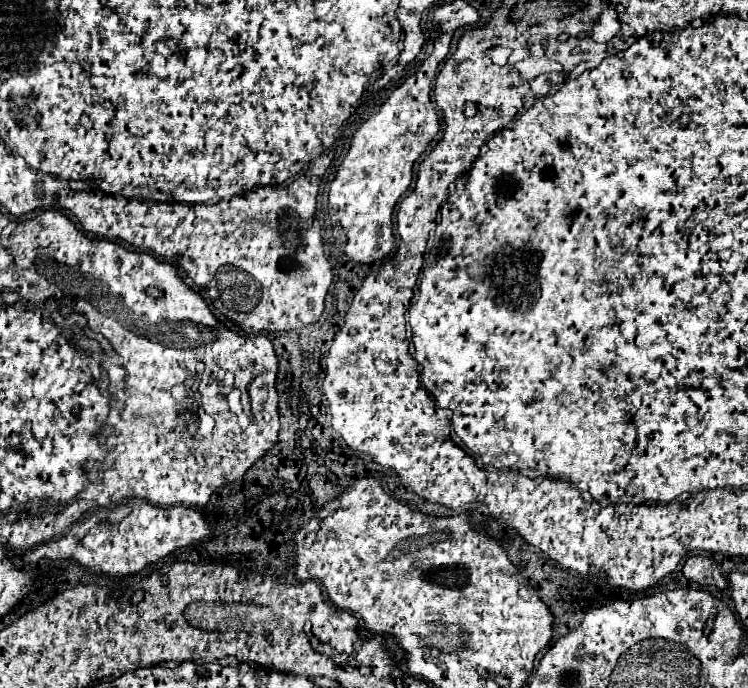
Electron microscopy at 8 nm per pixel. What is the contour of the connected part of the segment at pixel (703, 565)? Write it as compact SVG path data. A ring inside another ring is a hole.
M697 555L697 557L689 557L683 565L683 575L699 585L715 585L719 589L725 589L729 585L727 577L723 575L721 567L715 565L709 557Z

